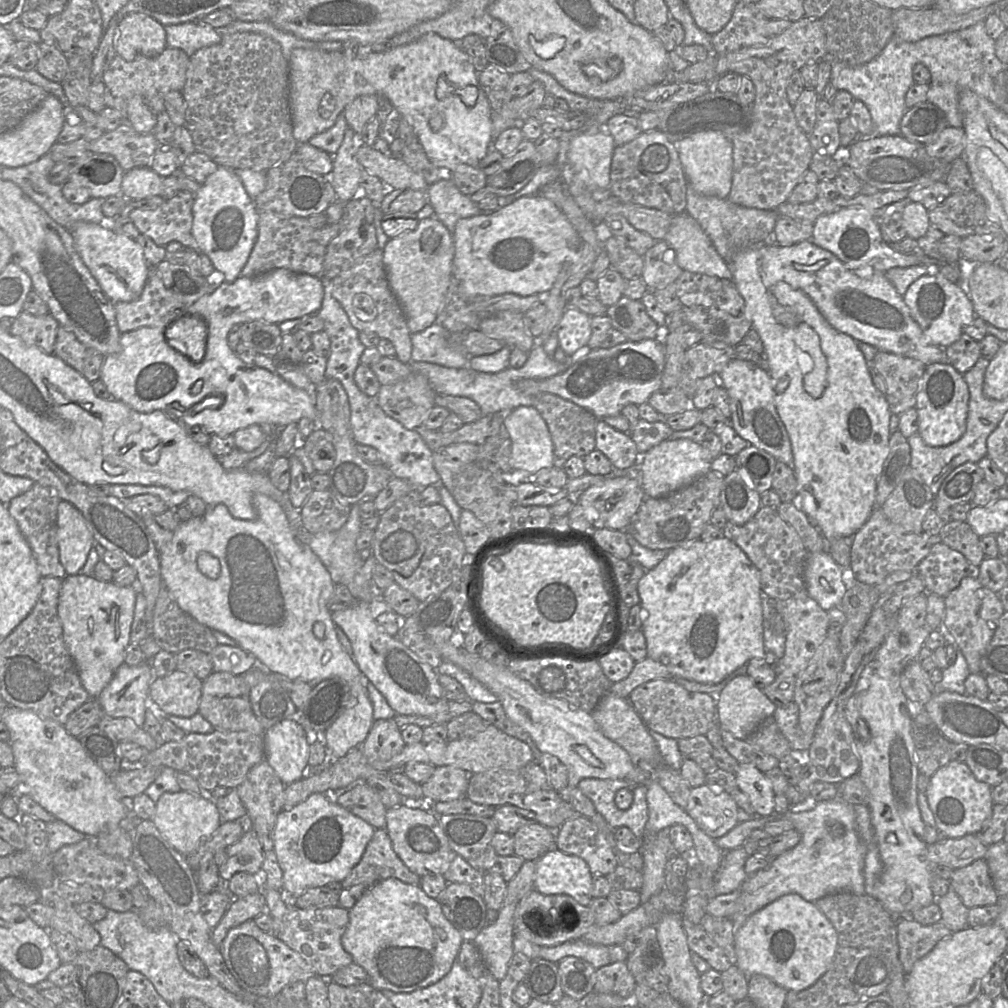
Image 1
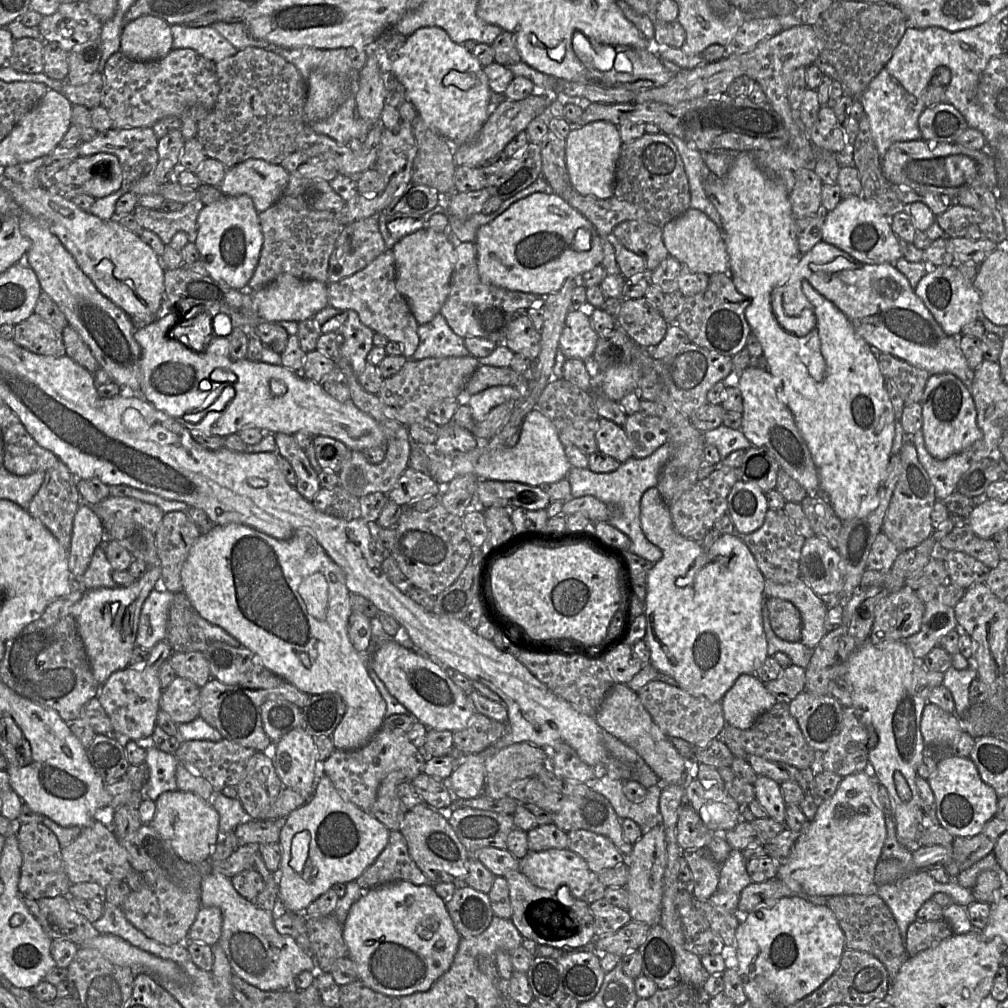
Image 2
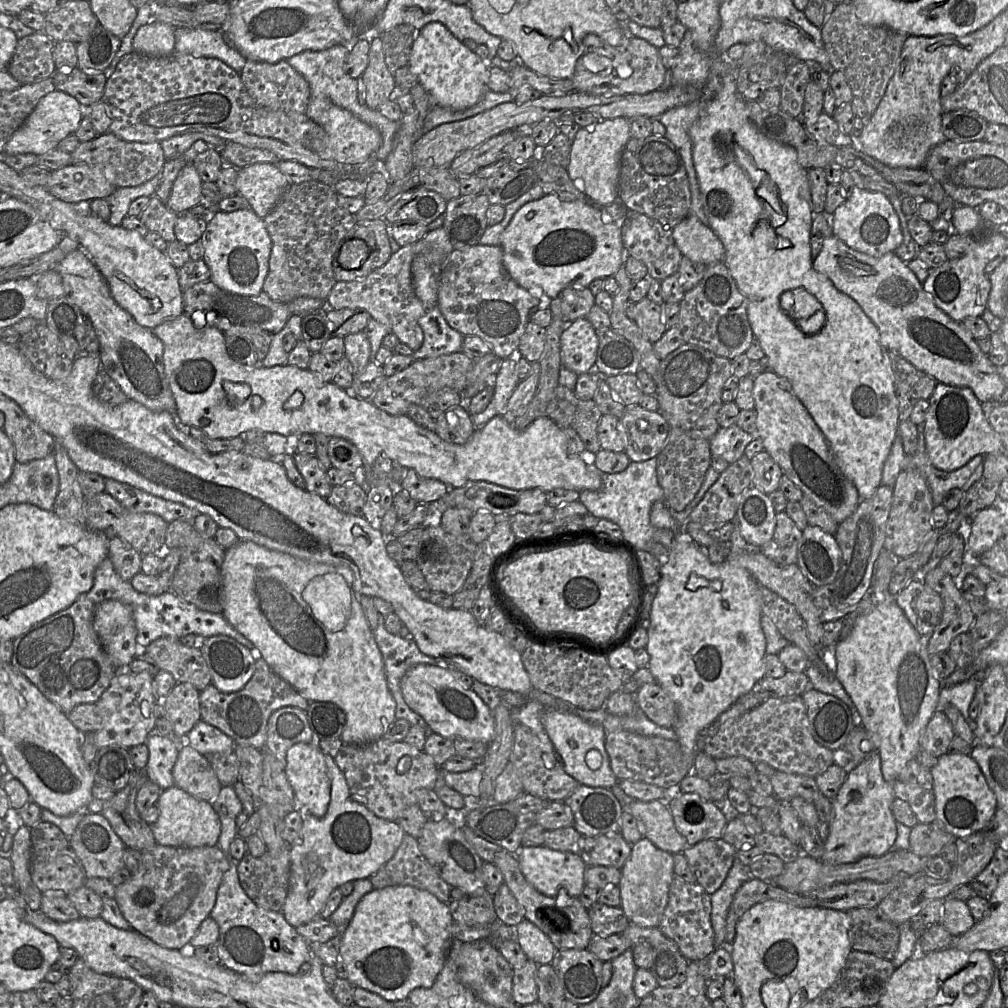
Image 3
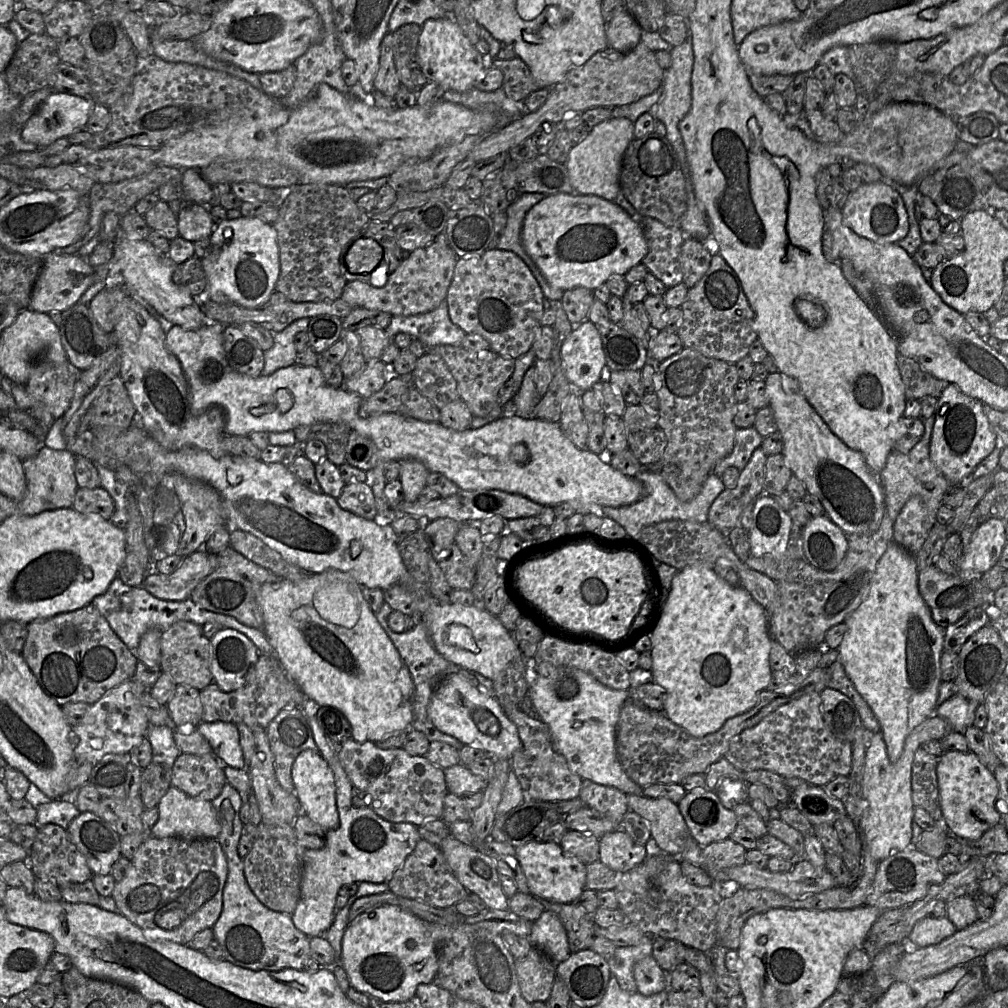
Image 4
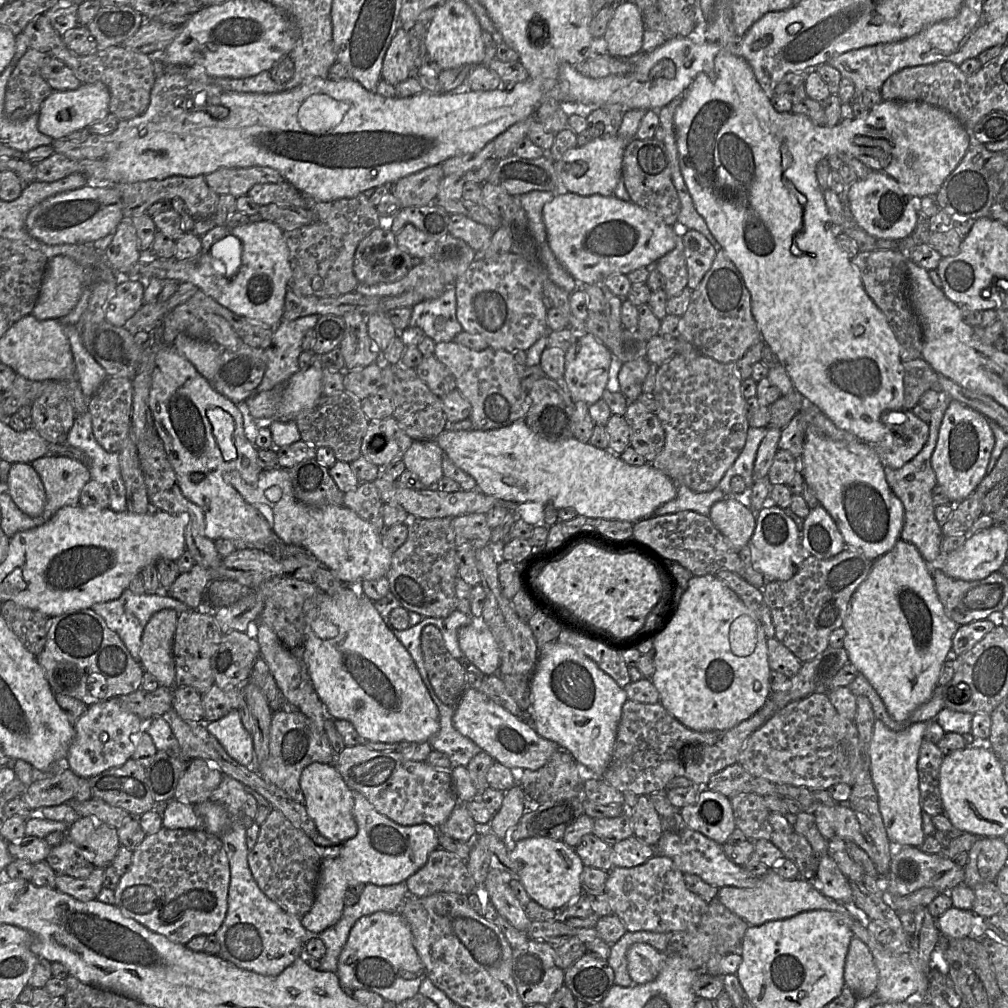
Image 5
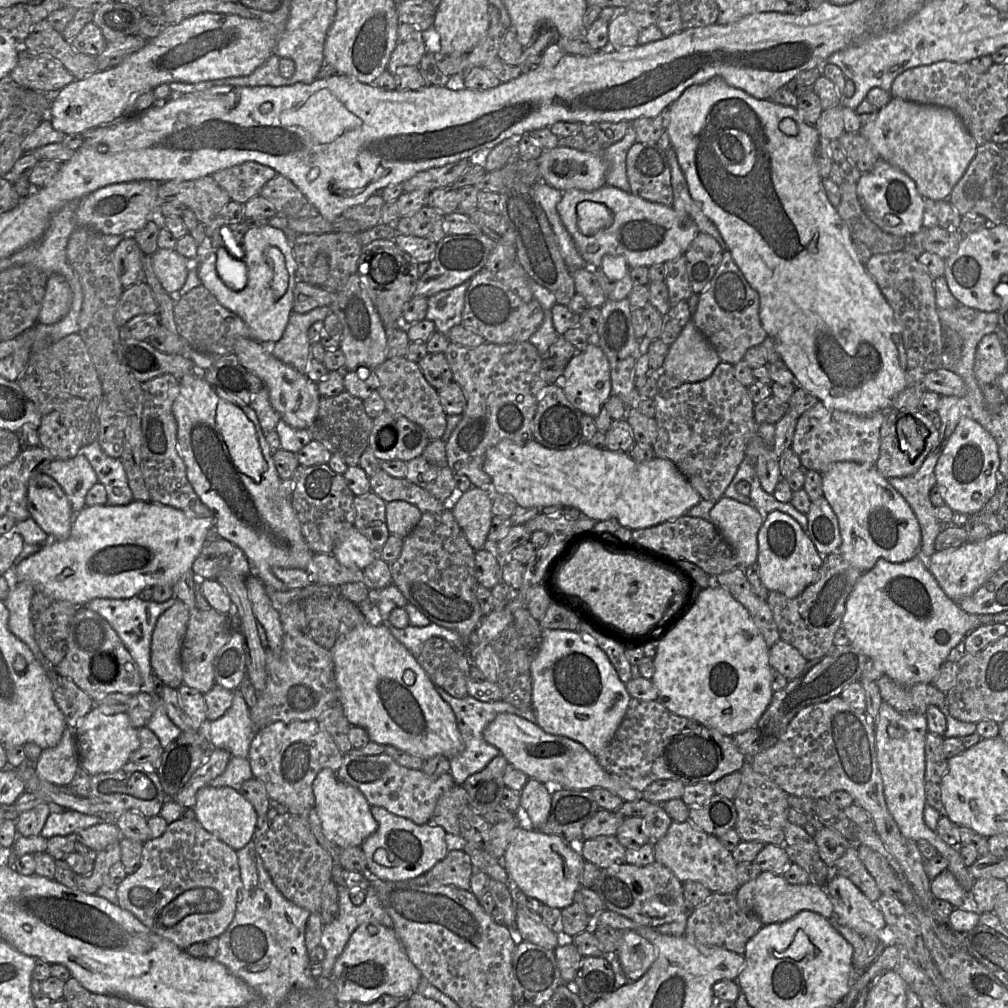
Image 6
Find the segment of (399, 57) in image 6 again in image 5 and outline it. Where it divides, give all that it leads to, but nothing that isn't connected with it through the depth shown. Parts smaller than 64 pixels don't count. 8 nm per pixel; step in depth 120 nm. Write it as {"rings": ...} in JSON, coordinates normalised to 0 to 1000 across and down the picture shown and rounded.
{"rings":[[[403,29],[392,33],[381,57],[378,77],[393,85],[410,73],[410,56]]]}

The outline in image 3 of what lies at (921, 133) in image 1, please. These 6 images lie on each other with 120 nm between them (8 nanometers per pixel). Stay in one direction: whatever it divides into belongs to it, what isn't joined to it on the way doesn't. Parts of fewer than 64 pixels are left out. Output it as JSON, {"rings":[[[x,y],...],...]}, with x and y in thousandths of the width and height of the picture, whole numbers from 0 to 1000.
{"rings":[[[961,109],[936,111],[934,129],[939,139],[964,141],[976,139],[981,121]]]}

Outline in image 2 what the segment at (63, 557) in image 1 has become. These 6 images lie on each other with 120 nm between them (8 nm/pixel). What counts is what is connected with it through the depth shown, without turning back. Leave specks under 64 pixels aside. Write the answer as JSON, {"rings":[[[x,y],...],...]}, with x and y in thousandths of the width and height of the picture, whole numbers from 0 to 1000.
{"rings":[[[81,499],[72,516],[67,545],[67,561],[73,574],[80,574],[96,543],[104,535],[104,526],[90,501]]]}

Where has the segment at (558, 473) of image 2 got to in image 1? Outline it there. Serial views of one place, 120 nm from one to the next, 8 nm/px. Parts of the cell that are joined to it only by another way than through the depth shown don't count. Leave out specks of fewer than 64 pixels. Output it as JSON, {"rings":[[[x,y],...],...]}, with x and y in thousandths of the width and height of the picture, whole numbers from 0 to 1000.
{"rings":[[[516,403],[500,412],[507,438],[506,462],[526,471],[549,462],[550,442],[543,420],[530,403]]]}

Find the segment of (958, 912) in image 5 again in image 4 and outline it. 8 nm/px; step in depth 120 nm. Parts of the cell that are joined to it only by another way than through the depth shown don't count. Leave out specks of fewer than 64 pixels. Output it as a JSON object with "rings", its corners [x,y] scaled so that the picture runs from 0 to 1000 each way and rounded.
{"rings":[[[938,909],[935,911],[918,910],[909,916],[902,926],[902,939],[918,939],[931,937],[950,924],[947,918]]]}

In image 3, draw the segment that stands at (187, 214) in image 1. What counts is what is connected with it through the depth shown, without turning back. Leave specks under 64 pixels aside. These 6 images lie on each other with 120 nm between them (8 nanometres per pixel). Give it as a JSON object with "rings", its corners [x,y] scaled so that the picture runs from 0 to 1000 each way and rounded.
{"rings":[[[155,193],[149,196],[138,215],[147,228],[157,231],[167,241],[175,238],[173,224],[177,212],[169,208]]]}

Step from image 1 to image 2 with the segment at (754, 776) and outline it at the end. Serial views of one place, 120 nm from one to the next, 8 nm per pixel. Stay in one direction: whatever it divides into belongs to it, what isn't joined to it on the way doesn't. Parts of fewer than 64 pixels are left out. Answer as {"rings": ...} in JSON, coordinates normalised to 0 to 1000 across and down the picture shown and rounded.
{"rings":[[[752,770],[747,777],[749,794],[759,803],[763,812],[779,816],[780,797],[777,793],[774,778],[760,770]]]}

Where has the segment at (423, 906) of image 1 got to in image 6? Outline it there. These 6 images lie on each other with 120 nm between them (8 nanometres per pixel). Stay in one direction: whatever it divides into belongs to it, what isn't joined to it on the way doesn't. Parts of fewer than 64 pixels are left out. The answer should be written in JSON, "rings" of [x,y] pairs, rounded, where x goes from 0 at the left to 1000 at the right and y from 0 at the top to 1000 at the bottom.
{"rings":[[[361,916],[349,926],[327,968],[337,997],[367,995],[381,986],[404,991],[414,984],[418,970],[418,964],[405,950],[391,922],[375,916]]]}

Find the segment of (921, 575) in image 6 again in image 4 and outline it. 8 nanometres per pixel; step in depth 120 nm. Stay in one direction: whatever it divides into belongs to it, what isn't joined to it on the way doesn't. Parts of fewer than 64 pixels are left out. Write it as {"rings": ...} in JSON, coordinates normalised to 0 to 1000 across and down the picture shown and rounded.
{"rings":[[[887,537],[883,538],[877,550],[869,561],[869,565],[864,574],[858,592],[851,600],[851,602],[846,605],[837,616],[839,619],[839,627],[831,643],[833,655],[838,664],[838,667],[846,677],[852,688],[860,696],[873,718],[873,727],[875,728],[877,736],[879,738],[881,752],[885,757],[889,756],[894,750],[898,734],[900,730],[905,726],[905,724],[913,719],[926,707],[928,707],[929,694],[931,693],[931,685],[933,678],[935,677],[933,667],[933,652],[937,646],[937,624],[927,617],[921,600],[918,598],[912,588],[911,569],[912,567],[910,564],[908,551],[900,548]]]}

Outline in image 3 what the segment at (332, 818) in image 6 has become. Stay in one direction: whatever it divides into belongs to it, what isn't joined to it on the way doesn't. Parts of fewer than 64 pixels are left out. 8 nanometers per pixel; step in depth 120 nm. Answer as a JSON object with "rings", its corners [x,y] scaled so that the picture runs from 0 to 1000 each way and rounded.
{"rings":[[[295,737],[284,749],[282,763],[298,803],[318,812],[328,791],[328,776],[321,748],[313,738]]]}

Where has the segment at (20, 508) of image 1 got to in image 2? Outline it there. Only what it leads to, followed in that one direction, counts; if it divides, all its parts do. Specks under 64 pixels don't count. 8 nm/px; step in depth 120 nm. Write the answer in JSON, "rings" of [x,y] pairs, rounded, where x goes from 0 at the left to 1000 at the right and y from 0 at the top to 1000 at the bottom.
{"rings":[[[58,455],[57,458],[45,468],[43,479],[30,497],[28,509],[40,517],[57,535],[59,540],[67,547],[71,531],[73,512],[81,500],[77,486],[77,475],[67,463]]]}

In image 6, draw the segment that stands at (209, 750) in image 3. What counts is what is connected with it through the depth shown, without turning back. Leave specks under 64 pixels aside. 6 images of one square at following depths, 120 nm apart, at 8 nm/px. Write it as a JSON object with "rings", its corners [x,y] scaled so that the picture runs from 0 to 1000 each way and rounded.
{"rings":[[[236,685],[232,686],[228,702],[215,714],[206,716],[203,723],[212,743],[225,744],[230,751],[246,751],[254,722],[247,701]]]}

